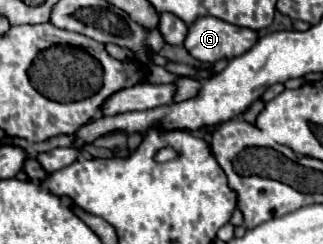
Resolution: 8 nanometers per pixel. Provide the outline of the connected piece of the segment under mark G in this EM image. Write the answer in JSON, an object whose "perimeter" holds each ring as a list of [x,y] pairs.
{"perimeter":[[[200,17],[188,27],[184,47],[194,59],[214,63],[244,55],[244,51],[250,51],[256,41],[258,33],[254,29],[236,27],[216,17]]]}

